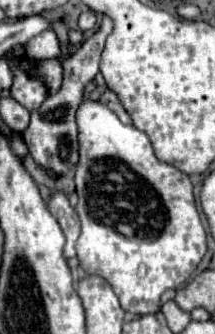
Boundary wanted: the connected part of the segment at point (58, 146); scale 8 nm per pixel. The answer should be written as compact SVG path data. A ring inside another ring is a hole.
M109 17L101 19L99 29L85 39L77 51L67 55L61 61L63 67L63 85L57 93L51 93L45 103L31 113L31 125L23 133L23 139L29 147L31 157L41 169L53 169L57 175L65 175L73 165L79 161L79 141L77 141L77 123L75 123L75 113L79 105L85 99L85 87L95 79L99 73L99 61L103 53L103 45L107 35L113 31L113 21Z

